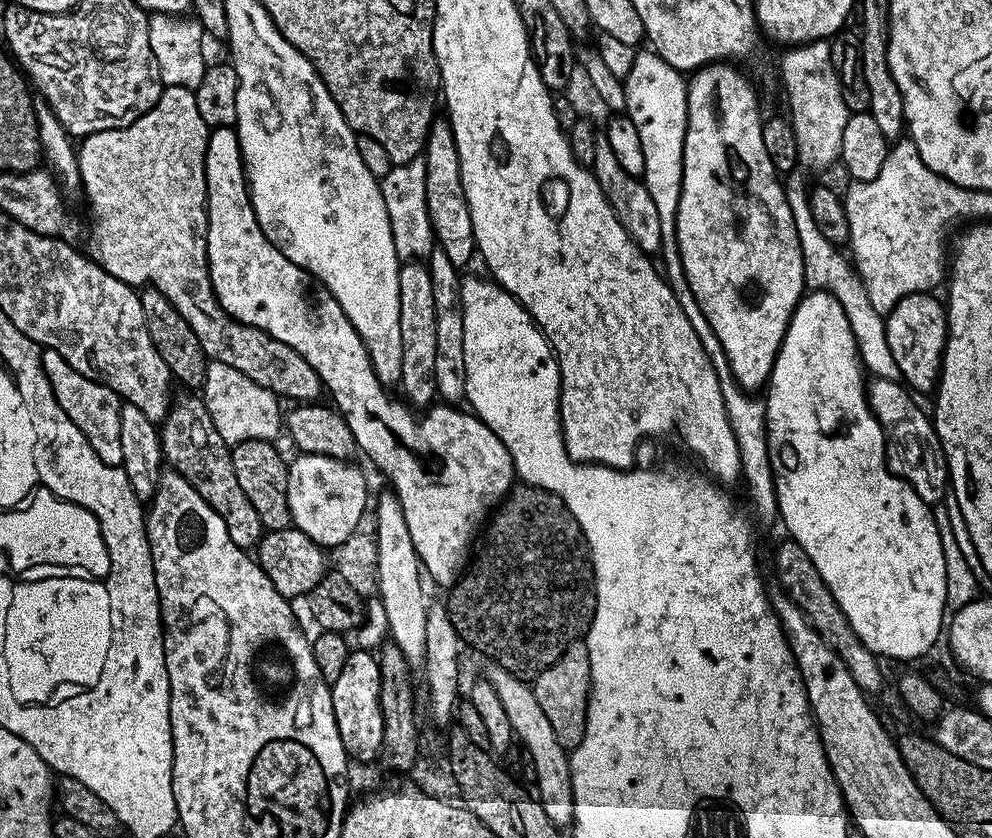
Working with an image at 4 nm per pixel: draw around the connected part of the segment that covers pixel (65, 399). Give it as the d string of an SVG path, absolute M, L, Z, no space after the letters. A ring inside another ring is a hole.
M46 348L41 351L40 365L44 367L46 378L50 382L50 390L58 406L62 406L62 410L66 410L66 418L70 418L70 422L74 422L74 426L78 426L78 430L86 434L86 442L94 446L94 454L98 454L98 458L102 458L102 462L107 464L122 465L122 424L119 422L122 401L120 397L100 381L78 374L78 370L74 370L74 366L70 366L70 362L66 362L66 358L62 358L62 354L54 350Z

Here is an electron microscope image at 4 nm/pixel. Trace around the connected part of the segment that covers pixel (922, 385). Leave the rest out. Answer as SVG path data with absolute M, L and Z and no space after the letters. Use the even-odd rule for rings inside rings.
M915 292L906 298L902 298L886 314L884 325L886 326L886 342L890 345L890 354L894 354L894 363L898 365L900 380L913 393L931 393L935 389L940 378L940 363L944 361L944 347L948 341L948 314L943 303L935 300L932 292Z

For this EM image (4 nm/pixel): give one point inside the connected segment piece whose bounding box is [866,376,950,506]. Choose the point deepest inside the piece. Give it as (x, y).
(905, 425)

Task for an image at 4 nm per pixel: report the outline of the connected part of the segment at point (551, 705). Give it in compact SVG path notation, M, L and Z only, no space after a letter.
M583 639L568 644L565 652L555 657L549 668L544 668L537 674L532 684L532 692L538 698L538 706L550 721L558 742L565 750L571 750L580 745L586 730L586 714L588 713L588 695L592 693L590 678L590 654L587 643Z

